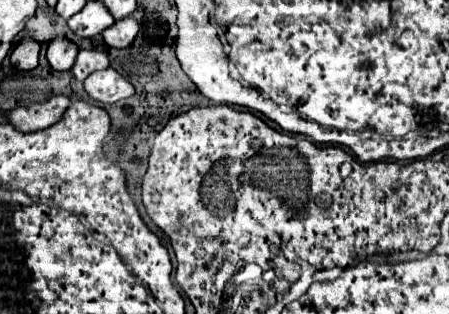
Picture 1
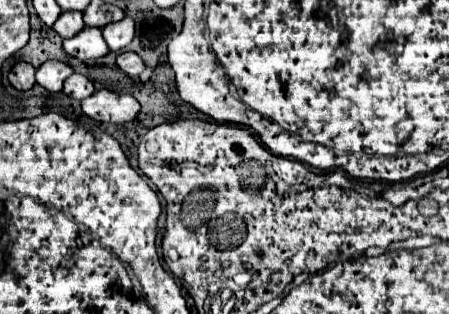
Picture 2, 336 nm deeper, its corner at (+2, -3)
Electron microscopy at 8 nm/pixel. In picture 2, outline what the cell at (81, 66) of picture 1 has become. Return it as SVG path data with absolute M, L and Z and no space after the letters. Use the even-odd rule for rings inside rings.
M74 72L72 76L68 76L64 80L64 94L68 94L70 98L76 98L76 100L82 100L86 96L90 96L94 92L94 84L90 82L90 78Z

